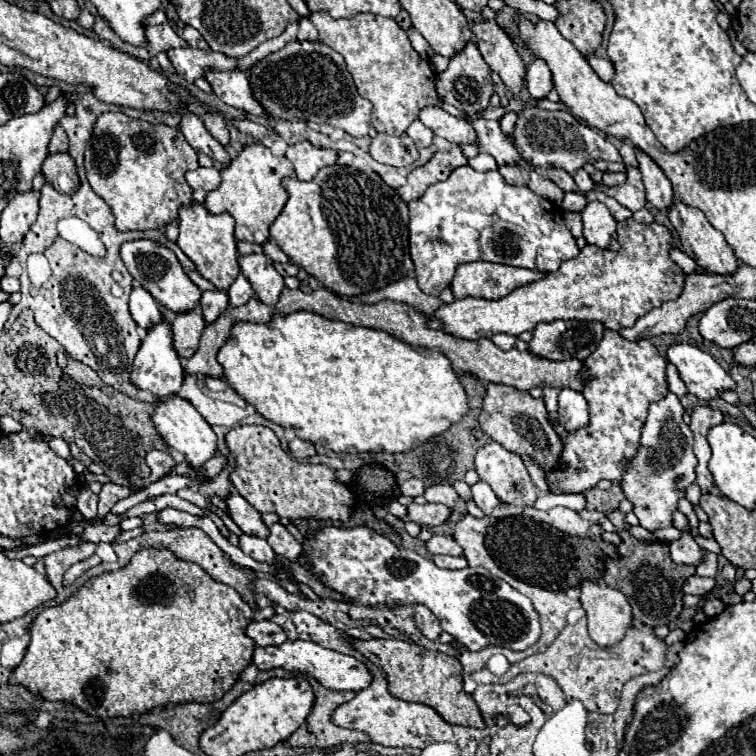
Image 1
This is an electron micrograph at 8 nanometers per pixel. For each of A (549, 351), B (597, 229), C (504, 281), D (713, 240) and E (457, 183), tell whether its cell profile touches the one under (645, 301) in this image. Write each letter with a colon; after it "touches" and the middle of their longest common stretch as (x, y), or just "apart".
A: touches (572, 319)
B: touches (608, 248)
C: touches (500, 297)
D: touches (675, 236)
E: touches (564, 261)

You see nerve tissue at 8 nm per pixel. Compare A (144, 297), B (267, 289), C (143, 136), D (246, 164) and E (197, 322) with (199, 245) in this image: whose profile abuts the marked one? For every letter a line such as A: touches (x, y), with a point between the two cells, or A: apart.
A: apart
B: touches (238, 263)
C: touches (180, 207)
D: touches (221, 213)
E: apart

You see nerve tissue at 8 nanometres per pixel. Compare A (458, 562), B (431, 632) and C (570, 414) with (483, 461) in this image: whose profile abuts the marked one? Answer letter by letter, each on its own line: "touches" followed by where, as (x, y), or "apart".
A: apart
B: apart
C: apart

